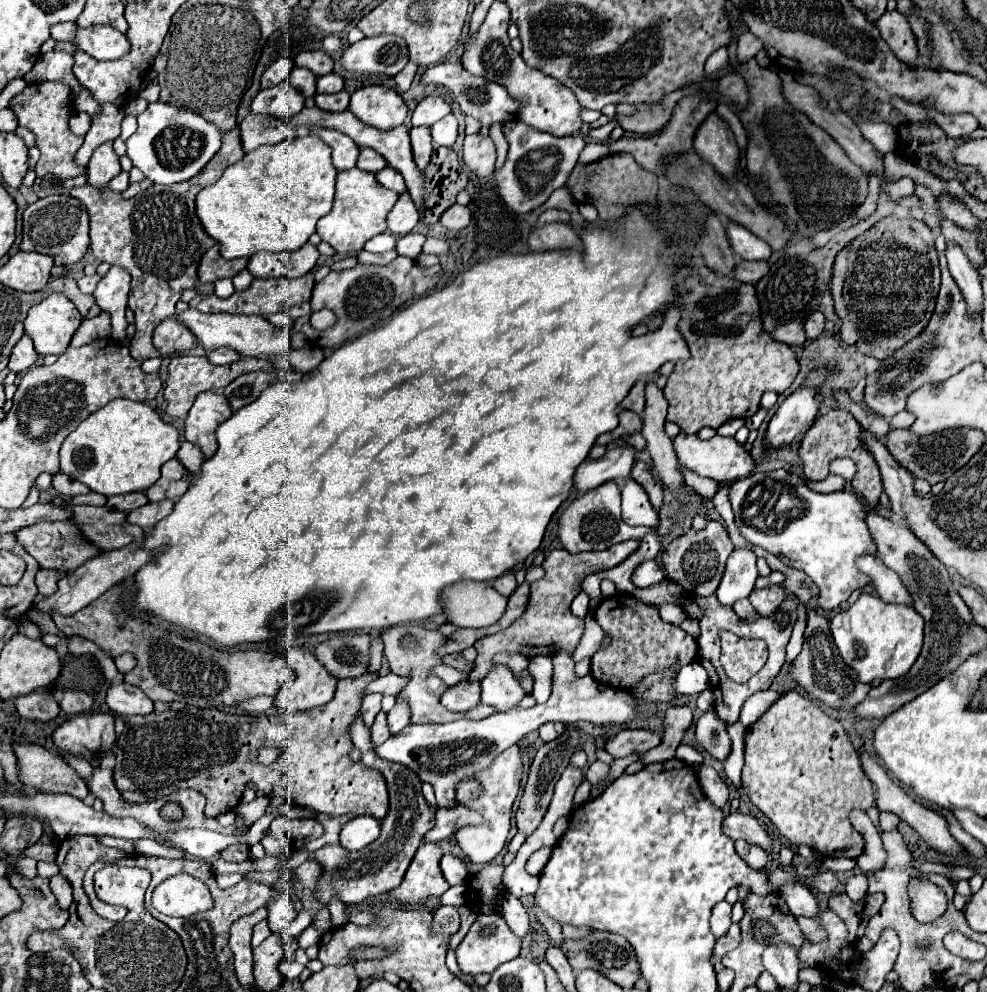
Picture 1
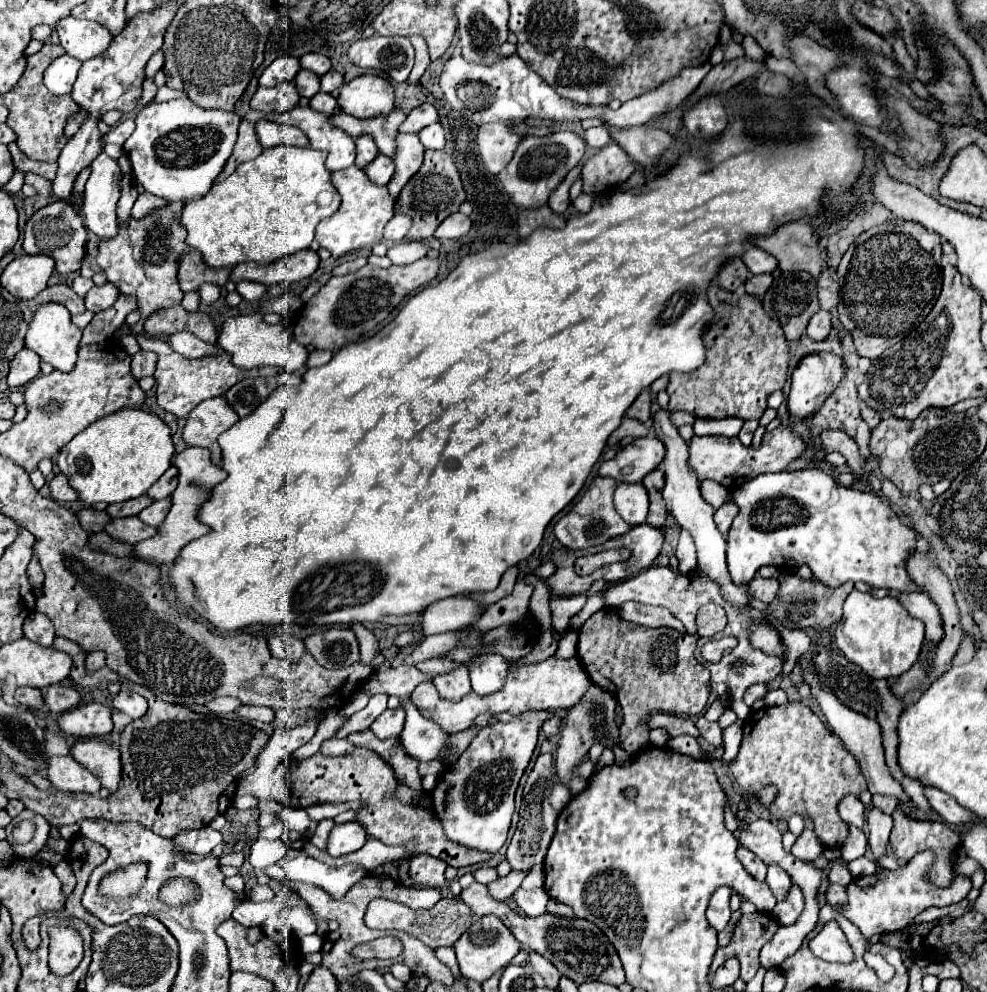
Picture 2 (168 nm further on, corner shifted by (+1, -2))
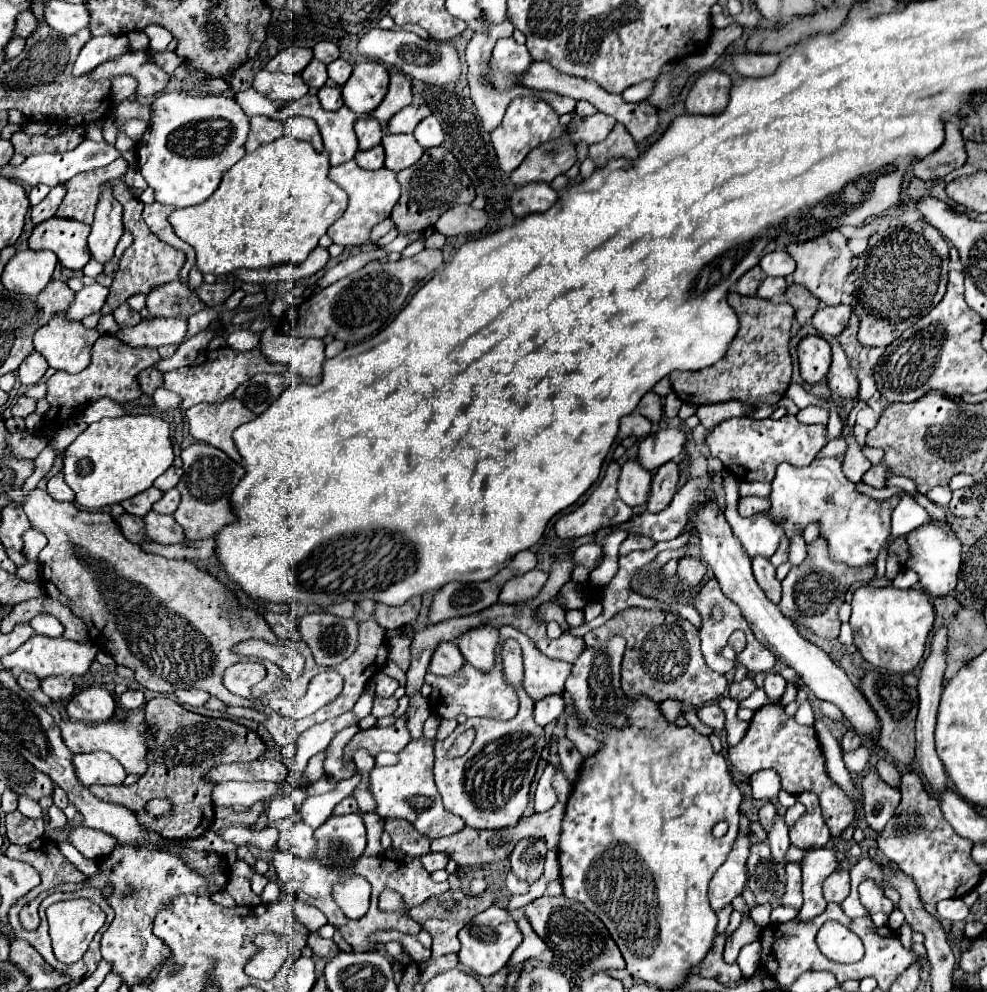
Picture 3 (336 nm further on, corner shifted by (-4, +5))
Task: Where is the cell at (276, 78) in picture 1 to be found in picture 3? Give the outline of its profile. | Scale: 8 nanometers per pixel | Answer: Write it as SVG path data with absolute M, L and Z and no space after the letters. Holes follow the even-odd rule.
M288 47L278 53L274 59L268 61L268 71L282 71L282 73L302 73L304 67L312 61L312 49L304 47Z

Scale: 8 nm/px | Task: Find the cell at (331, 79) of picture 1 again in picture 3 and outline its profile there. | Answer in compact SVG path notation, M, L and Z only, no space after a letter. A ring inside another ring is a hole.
M336 59L334 63L328 65L328 77L336 87L342 87L350 79L350 73L352 73L352 63L344 59Z

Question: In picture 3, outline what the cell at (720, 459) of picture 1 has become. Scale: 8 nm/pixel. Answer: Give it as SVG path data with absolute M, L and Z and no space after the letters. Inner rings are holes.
M784 415L778 421L738 417L714 427L706 437L706 445L710 447L710 455L720 459L740 481L772 481L776 467L784 461L794 467L810 465L816 453L828 443L824 429L824 425L804 425L794 415Z

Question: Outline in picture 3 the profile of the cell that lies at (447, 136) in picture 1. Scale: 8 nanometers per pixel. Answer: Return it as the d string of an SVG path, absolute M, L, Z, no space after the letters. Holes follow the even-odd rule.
M428 115L426 119L422 119L416 129L414 129L414 137L416 141L420 143L420 147L424 149L430 149L430 147L438 147L444 139L444 133L442 133L442 127L438 123L438 119L434 115Z

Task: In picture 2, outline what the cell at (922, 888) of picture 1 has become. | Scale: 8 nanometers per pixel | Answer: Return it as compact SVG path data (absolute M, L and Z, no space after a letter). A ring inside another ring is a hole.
M959 848L951 860L951 868L953 868L953 878L951 884L945 888L933 886L933 882L929 882L929 870L933 868L935 862L935 854L931 850L917 854L911 862L907 862L905 866L901 866L897 872L885 872L885 876L865 876L865 878L855 878L849 886L847 886L847 904L839 906L839 914L845 916L847 920L851 920L865 938L871 938L875 934L881 932L891 932L891 930L901 930L907 924L913 922L913 918L917 914L921 914L925 908L929 906L949 906L955 902L961 902L969 890L971 890L971 880L967 876L963 876L957 868L959 862L963 862L965 858L965 850Z

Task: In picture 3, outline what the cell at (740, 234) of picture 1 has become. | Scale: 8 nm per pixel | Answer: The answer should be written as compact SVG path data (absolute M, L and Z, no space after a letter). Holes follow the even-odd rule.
M774 251L762 257L760 267L770 277L788 277L796 271L794 259L786 251Z

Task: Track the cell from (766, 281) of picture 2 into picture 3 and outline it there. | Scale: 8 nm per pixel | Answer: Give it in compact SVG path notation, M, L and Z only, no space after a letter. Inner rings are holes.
M766 277L758 289L758 297L762 299L772 299L772 297L780 297L786 291L786 279L784 277Z

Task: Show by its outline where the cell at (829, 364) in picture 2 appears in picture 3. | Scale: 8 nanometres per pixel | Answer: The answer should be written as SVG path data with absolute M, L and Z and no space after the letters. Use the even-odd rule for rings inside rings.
M810 335L800 339L796 349L800 361L800 375L808 383L820 383L826 379L830 371L830 343L818 335Z

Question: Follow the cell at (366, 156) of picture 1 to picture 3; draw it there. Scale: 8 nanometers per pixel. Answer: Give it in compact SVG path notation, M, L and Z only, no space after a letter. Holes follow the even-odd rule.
M370 115L358 117L354 121L354 131L356 131L356 137L358 137L358 147L362 151L372 149L372 147L382 143L382 135L384 135L382 125L378 123L378 119L370 119Z

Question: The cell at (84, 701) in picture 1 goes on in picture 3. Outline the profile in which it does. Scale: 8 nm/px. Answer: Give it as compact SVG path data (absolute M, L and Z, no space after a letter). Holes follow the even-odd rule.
M58 675L58 677L46 677L40 681L40 689L42 693L46 693L52 701L64 701L70 699L74 693L74 683L72 679Z

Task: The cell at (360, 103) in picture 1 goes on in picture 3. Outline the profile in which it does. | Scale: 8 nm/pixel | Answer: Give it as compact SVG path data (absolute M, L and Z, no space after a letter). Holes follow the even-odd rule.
M360 61L354 65L352 77L342 87L344 105L356 115L368 115L382 103L388 91L388 69L376 61Z

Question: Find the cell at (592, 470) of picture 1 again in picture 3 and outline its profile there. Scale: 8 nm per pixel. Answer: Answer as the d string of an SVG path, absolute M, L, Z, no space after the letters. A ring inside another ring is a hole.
M662 429L656 435L648 435L640 441L638 459L650 471L682 455L686 445L686 433L682 429Z

